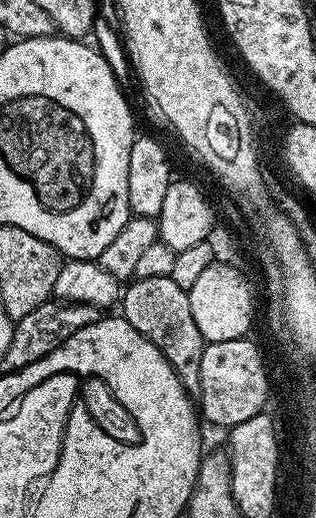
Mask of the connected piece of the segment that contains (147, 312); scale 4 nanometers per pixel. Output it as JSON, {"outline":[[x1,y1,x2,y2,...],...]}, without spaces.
{"outline":[[168,275,141,278,132,280,124,288,121,295,122,305,122,318,163,352,168,363,175,369,176,375,180,377,181,384,190,398,200,398,199,370,206,341,193,319,189,292,180,289]]}

